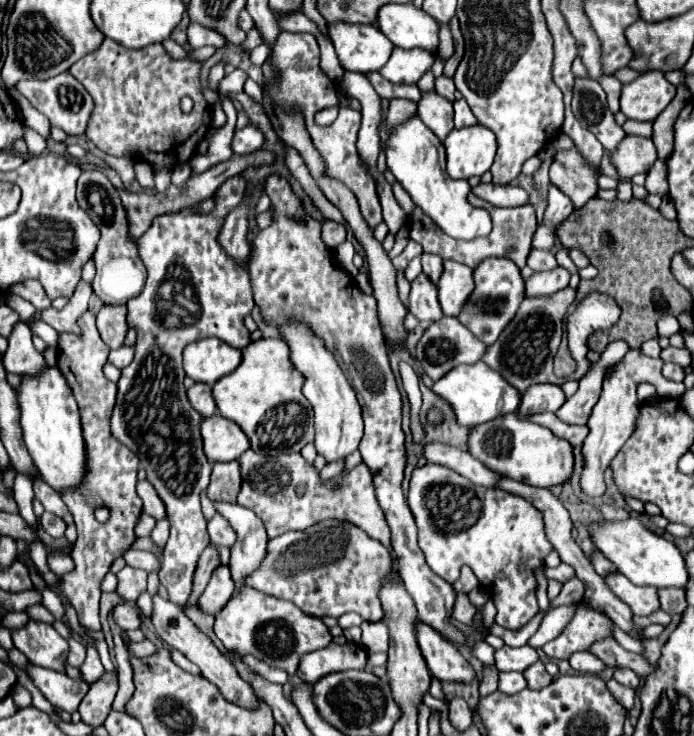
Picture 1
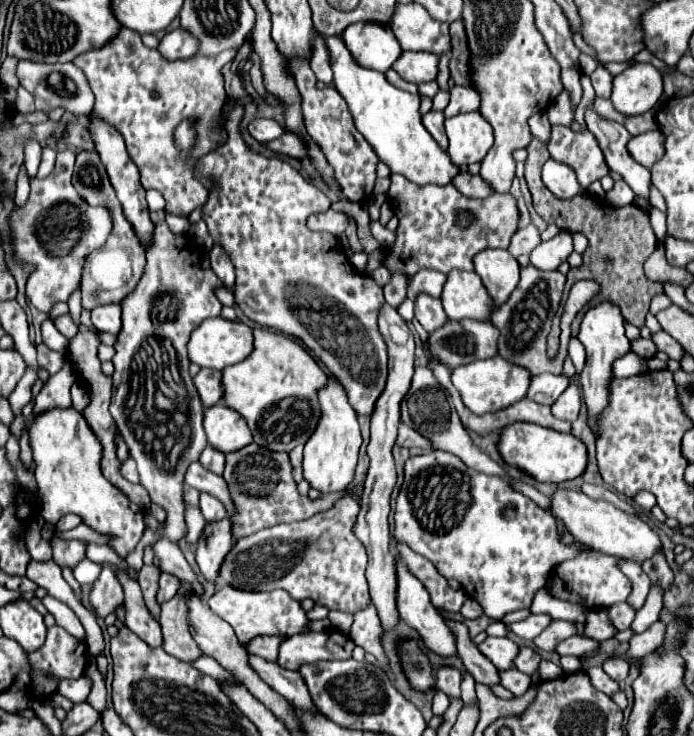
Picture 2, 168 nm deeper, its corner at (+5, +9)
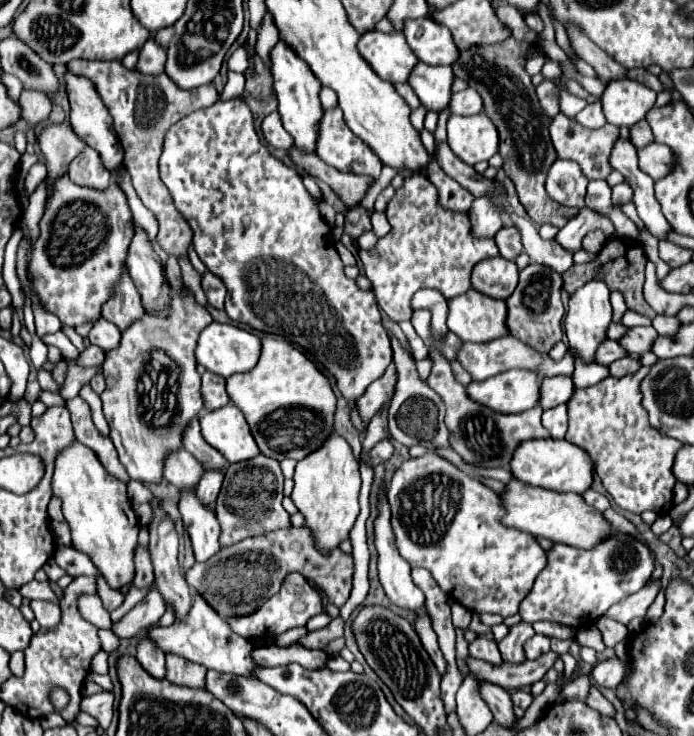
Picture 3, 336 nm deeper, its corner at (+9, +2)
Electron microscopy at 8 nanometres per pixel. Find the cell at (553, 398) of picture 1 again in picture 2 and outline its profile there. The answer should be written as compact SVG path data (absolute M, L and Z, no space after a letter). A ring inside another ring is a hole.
M551 373L535 375L531 377L527 399L541 405L553 405L567 387L569 387L569 379L565 375L551 375Z

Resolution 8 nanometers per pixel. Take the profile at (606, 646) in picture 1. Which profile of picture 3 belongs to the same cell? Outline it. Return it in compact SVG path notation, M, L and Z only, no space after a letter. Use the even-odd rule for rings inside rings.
M549 652L539 656L537 660L525 660L519 664L503 662L503 666L489 666L489 662L483 662L471 656L465 658L465 664L469 668L469 674L477 680L487 678L487 682L495 682L505 690L519 690L523 686L531 686L537 680L541 680L555 660L557 660L557 654Z

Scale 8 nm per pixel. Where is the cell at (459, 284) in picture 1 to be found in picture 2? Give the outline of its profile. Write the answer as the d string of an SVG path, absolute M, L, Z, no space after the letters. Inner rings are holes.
M451 271L443 285L441 303L449 319L479 319L487 321L491 299L473 271Z

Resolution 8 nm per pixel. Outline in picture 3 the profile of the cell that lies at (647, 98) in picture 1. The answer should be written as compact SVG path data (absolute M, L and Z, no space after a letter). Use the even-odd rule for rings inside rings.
M613 80L601 94L603 114L609 124L633 126L645 118L657 94L635 80Z

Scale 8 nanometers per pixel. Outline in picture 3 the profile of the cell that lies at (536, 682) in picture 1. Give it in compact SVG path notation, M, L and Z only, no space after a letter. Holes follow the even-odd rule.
M519 622L515 626L509 628L509 634L499 642L499 650L505 662L523 662L523 644L525 640L529 640L535 634L535 630L531 628L531 624L527 622Z

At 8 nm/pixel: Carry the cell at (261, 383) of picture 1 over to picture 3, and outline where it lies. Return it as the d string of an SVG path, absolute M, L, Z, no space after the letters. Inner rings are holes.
M269 334L263 338L261 358L253 370L227 378L227 394L245 414L261 454L279 462L285 458L303 460L323 446L333 432L337 398L329 378L303 352L279 336Z

